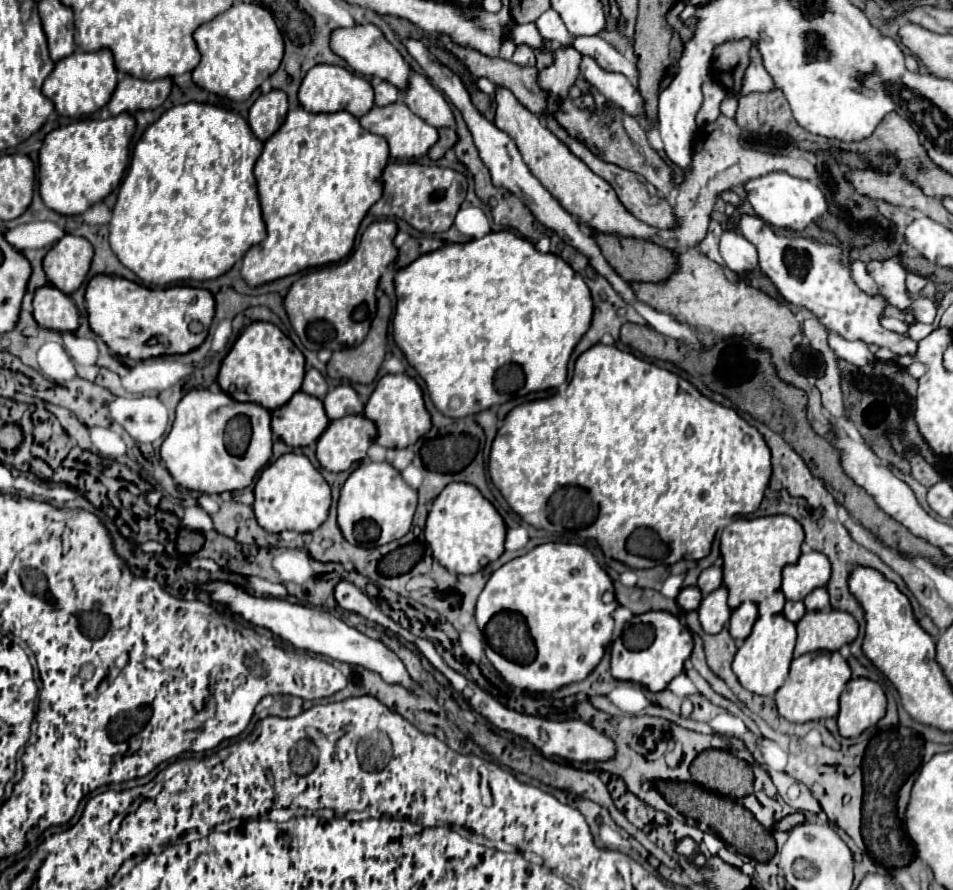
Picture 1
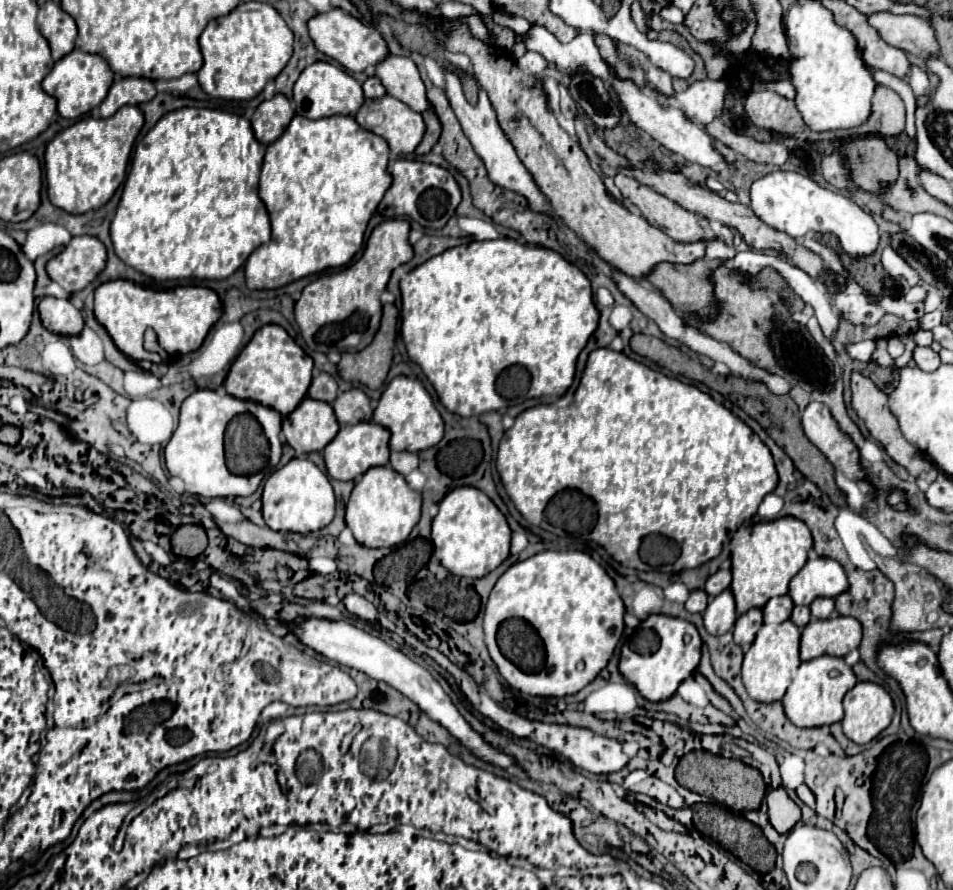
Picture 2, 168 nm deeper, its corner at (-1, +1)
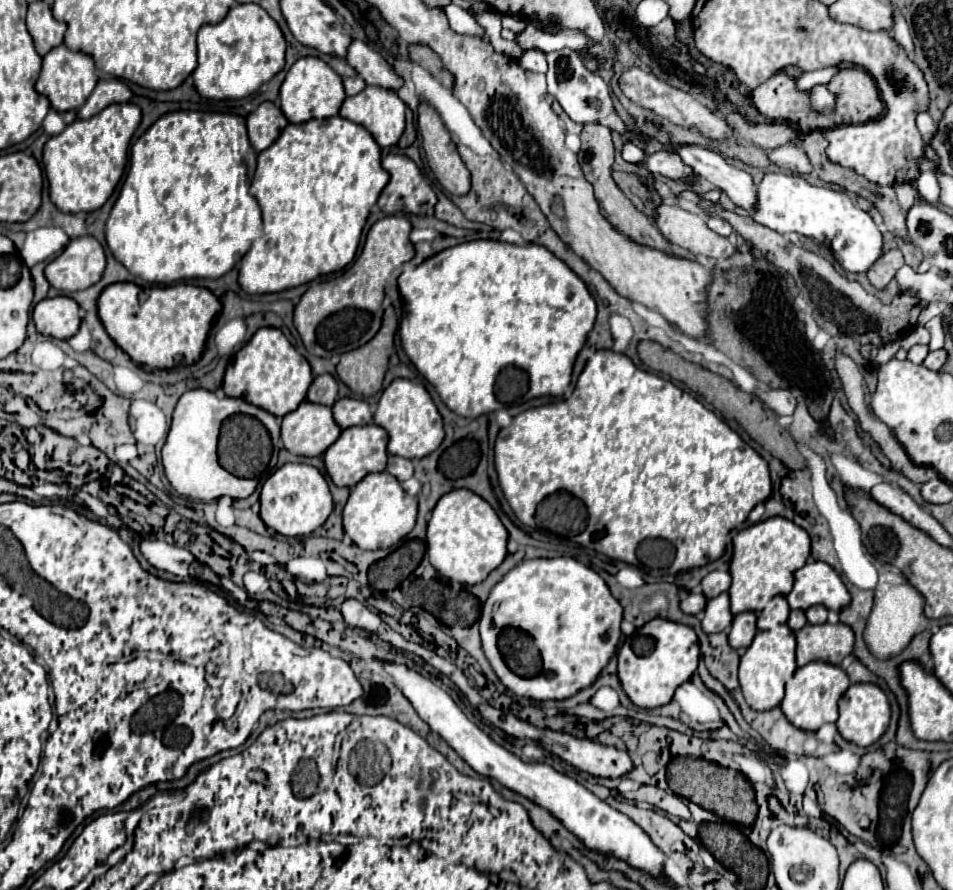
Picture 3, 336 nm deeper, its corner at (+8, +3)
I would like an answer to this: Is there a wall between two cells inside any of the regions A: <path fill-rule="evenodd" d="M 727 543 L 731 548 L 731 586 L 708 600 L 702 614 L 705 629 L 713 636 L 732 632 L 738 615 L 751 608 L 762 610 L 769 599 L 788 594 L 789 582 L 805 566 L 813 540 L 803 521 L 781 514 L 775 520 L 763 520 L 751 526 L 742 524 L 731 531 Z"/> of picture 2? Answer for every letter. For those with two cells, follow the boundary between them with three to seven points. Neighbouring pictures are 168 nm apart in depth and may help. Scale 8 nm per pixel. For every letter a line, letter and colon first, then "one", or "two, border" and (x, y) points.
A: two, border (730, 588), (735, 603), (735, 611), (738, 614)

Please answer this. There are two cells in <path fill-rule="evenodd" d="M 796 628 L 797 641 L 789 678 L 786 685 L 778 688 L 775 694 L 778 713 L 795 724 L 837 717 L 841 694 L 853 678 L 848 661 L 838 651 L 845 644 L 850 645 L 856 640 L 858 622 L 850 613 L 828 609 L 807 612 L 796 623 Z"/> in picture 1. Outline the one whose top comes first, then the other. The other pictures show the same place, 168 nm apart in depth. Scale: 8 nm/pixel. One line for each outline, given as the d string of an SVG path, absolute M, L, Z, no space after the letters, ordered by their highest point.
M836 609L807 612L796 628L794 658L820 650L839 651L845 644L854 642L859 633L854 616Z
M820 650L794 658L786 685L778 688L775 694L778 713L795 724L837 717L841 694L853 678L848 661L840 655L838 651Z

